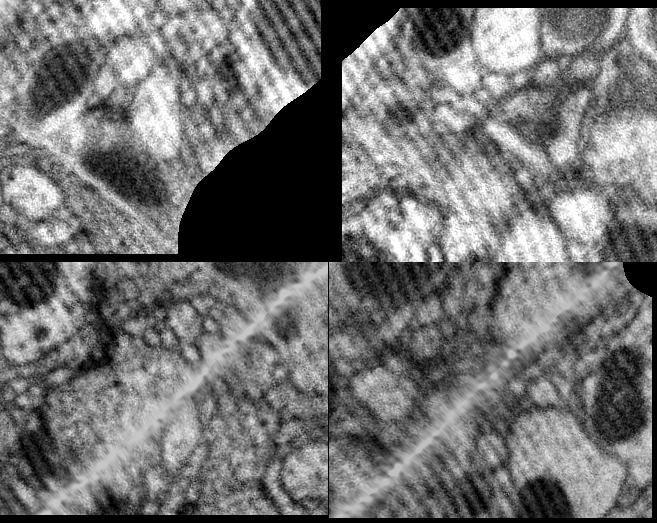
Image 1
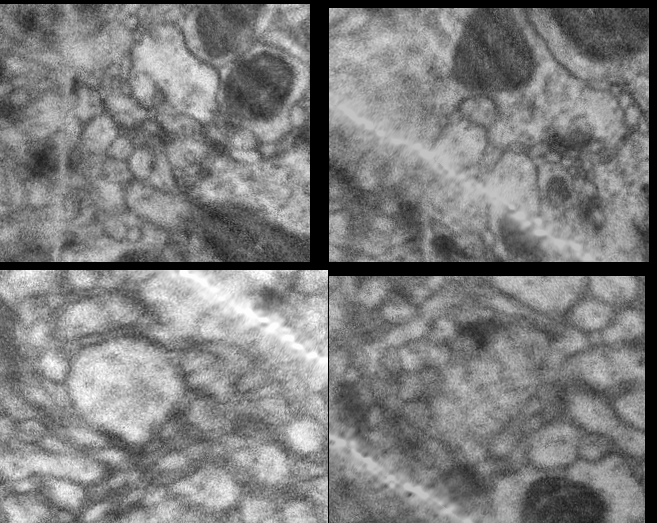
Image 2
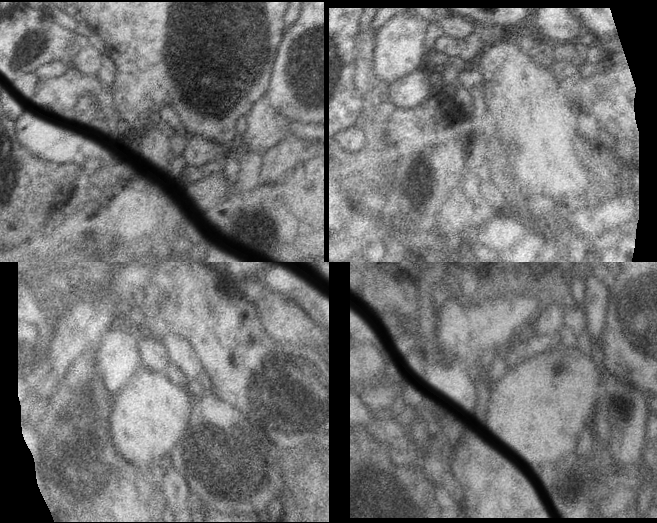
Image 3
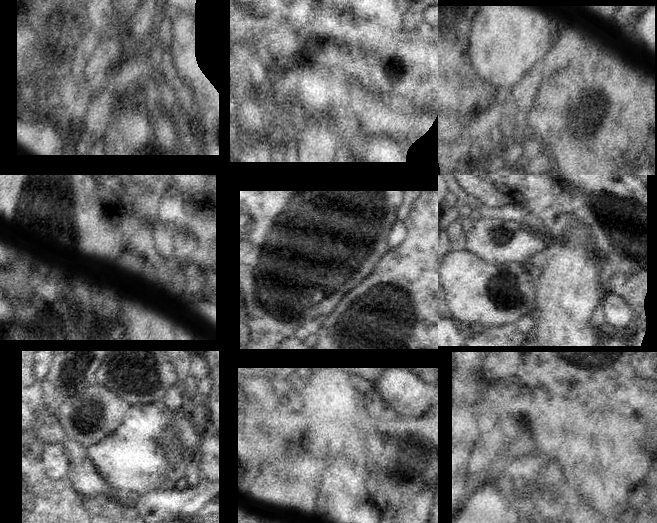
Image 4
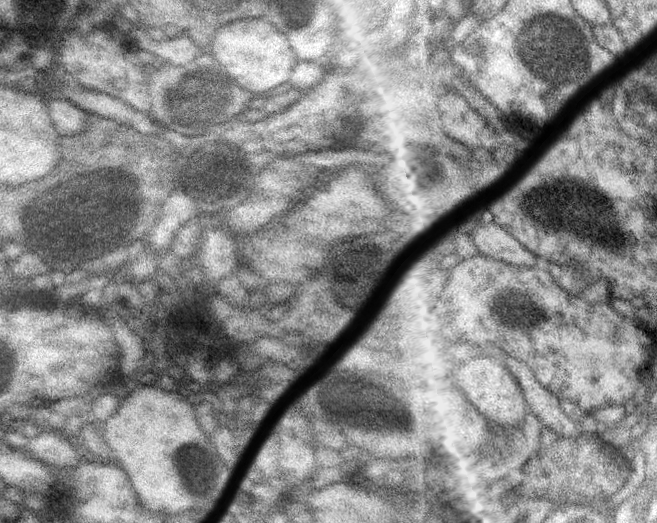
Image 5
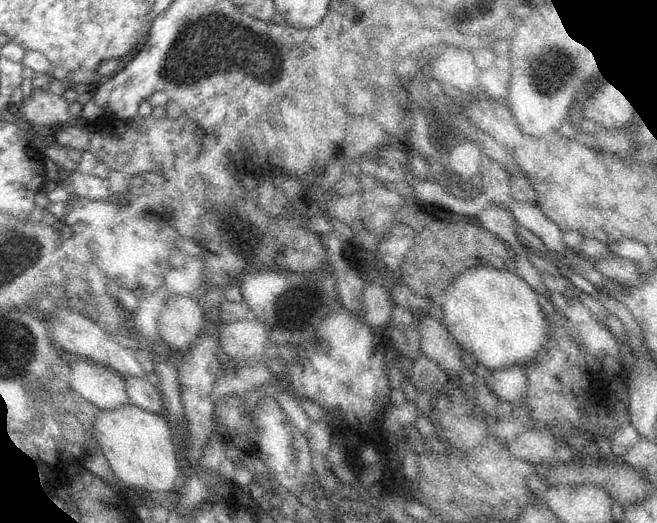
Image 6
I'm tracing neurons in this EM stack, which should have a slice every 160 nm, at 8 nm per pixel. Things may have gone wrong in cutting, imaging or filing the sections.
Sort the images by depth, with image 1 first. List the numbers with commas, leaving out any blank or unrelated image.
1, 5, 3, 4, 2, 6

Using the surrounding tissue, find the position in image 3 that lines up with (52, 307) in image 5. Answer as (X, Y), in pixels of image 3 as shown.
(475, 511)

